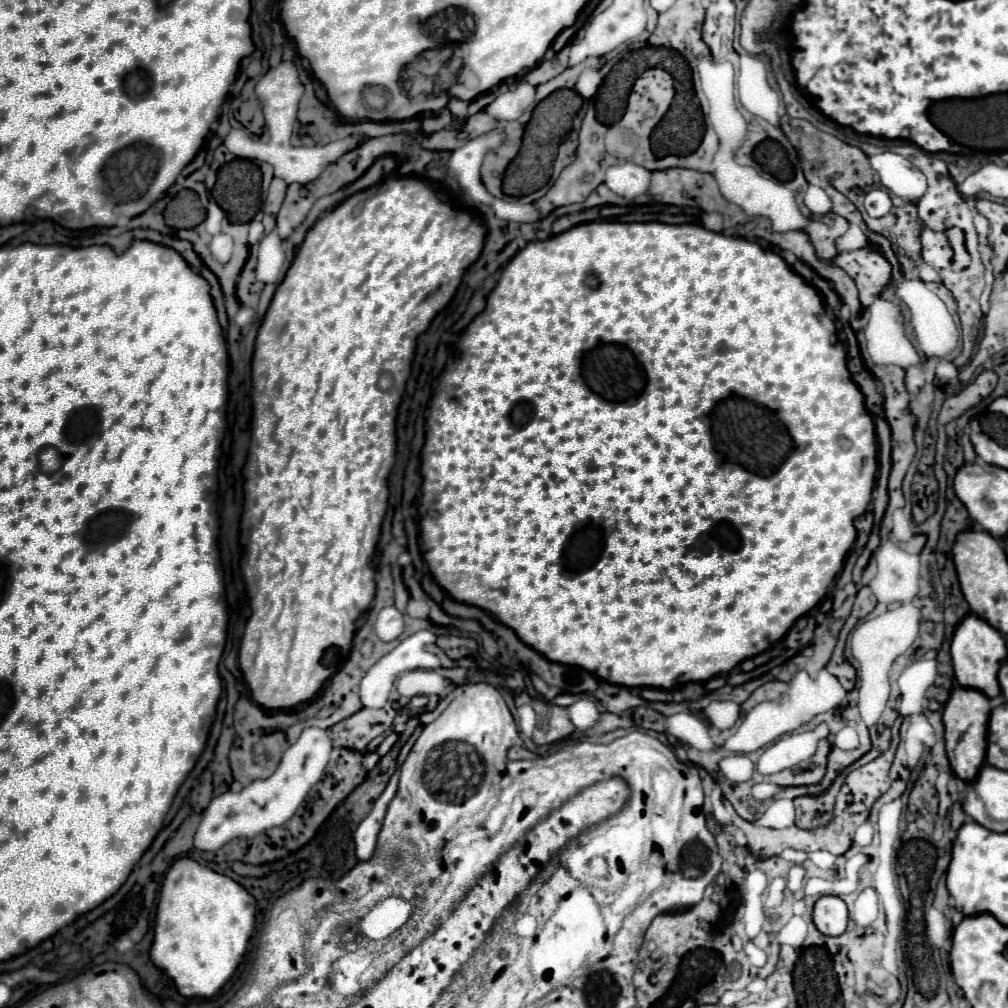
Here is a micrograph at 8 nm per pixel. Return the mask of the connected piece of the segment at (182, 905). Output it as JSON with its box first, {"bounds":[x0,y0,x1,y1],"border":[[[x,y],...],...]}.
{"bounds":[151,857,255,997],"border":[[[191,857],[177,859],[167,871],[155,915],[155,937],[151,947],[153,963],[163,969],[177,985],[177,991],[185,997],[211,997],[215,995],[235,973],[241,963],[249,937],[255,929],[255,899],[227,875],[219,875],[213,869],[197,863]]]}

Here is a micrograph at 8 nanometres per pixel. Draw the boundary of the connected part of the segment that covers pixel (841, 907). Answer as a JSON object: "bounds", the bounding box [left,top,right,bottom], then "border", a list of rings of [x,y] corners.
{"bounds":[813,895,847,935],"border":[[[825,895],[815,903],[813,923],[823,935],[841,935],[847,927],[847,905],[835,895]]]}

